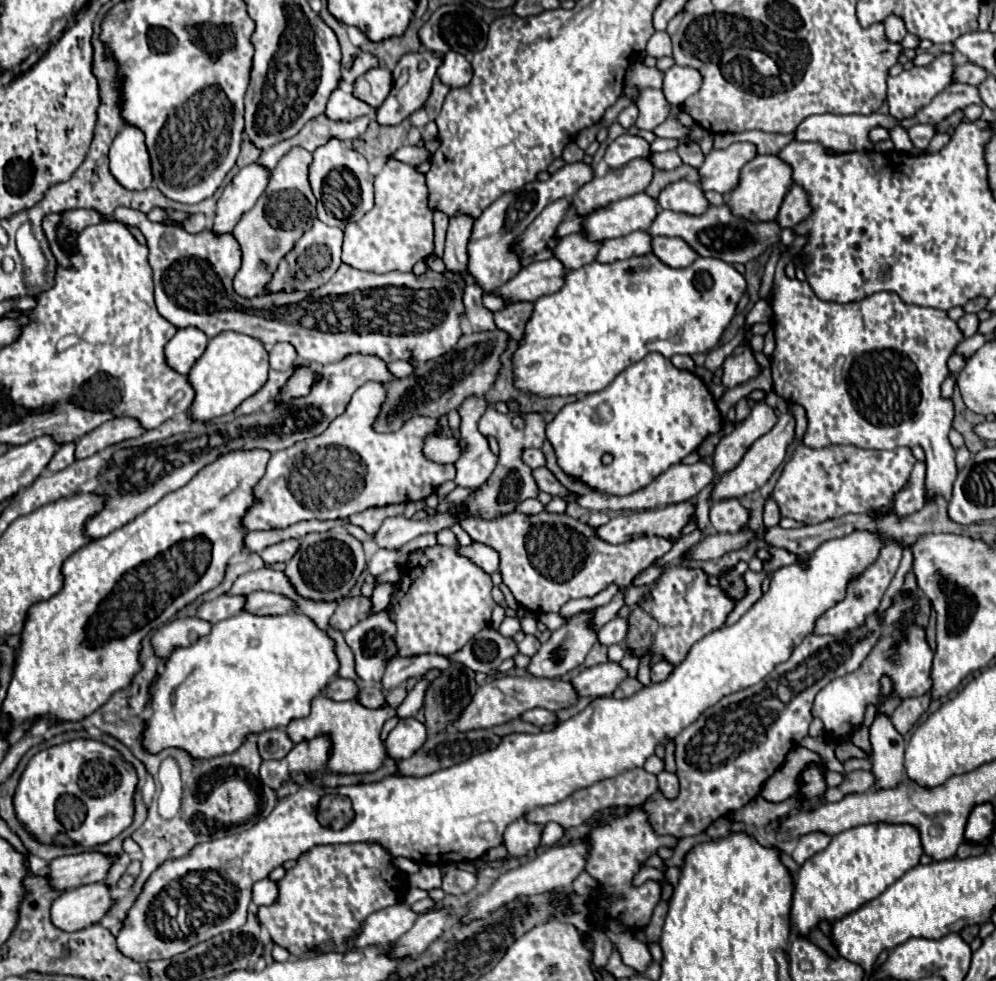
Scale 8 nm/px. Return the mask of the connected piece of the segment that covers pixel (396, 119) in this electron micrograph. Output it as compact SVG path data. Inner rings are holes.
M419 50L419 52L409 52L409 54L405 54L405 56L397 62L397 66L393 68L393 72L391 72L391 76L393 76L393 86L391 86L389 96L387 96L385 102L381 104L381 108L377 108L377 122L379 122L379 124L385 124L385 126L393 126L393 124L399 124L401 120L405 120L407 116L411 116L413 112L421 110L423 104L427 102L429 94L431 94L431 82L433 82L433 78L435 78L435 72L437 72L437 68L439 68L441 62L443 62L443 60L441 60L439 56L435 56L433 52L429 52L429 50ZM403 68L409 70L409 78L407 78L405 84L399 82L399 74L401 74Z

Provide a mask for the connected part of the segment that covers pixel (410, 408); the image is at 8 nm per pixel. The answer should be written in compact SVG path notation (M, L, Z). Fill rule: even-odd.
M503 330L493 332L479 332L479 334L465 334L459 338L455 348L447 354L421 362L411 376L383 382L385 388L385 402L373 422L375 432L397 432L409 418L413 416L429 416L441 418L449 410L459 408L465 398L485 394L501 368L499 356L507 346L507 334Z

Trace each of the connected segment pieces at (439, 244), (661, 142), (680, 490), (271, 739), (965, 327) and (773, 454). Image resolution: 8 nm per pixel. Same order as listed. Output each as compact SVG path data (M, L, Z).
M437 212L433 216L433 224L435 224L435 250L433 250L433 256L441 258L443 248L445 248L445 230L447 230L449 220L445 220L445 216L441 216L441 212Z
M655 138L651 142L651 152L665 152L665 150L675 150L677 144L689 142L691 138L681 138L681 140L667 140L667 138Z
M699 460L697 464L673 464L667 472L657 476L649 486L645 486L639 492L629 494L629 496L605 496L601 492L587 492L587 494L581 496L581 494L569 492L567 496L563 496L563 500L565 502L577 502L579 506L583 506L587 510L599 510L599 512L605 512L605 508L617 508L617 512L623 512L623 510L653 510L653 508L659 508L659 506L669 506L669 504L679 504L679 502L691 500L707 484L711 484L713 478L715 478L713 468Z
M277 730L261 732L257 744L259 744L259 754L263 760L281 760L293 748L293 742L289 740L289 736L285 736L285 732L277 732Z
M965 314L965 316L959 320L959 328L961 328L961 332L965 334L965 338L971 338L971 336L977 332L977 328L979 328L979 318L977 318L977 314Z
M789 412L781 414L779 420L777 420L777 424L767 434L763 434L759 440L755 440L749 446L749 450L741 458L741 464L737 464L733 470L725 472L719 478L719 482L713 486L713 490L709 494L709 500L711 502L719 502L719 500L725 500L725 498L741 498L741 496L745 496L745 494L761 488L771 478L771 474L779 468L779 464L785 460L787 446L793 442L793 430L795 430L793 416Z

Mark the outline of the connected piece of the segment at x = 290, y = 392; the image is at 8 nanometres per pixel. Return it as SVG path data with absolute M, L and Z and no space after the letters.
M307 366L297 368L297 372L289 378L285 390L281 392L279 400L291 400L295 396L305 396L305 392L309 392L309 384L313 384L313 376L317 376L317 372L309 370Z

